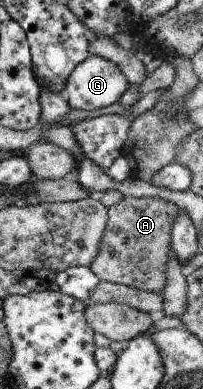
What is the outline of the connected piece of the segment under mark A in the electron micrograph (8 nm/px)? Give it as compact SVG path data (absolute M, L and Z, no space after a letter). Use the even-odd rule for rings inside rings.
M123 196L106 209L105 230L97 256L88 266L99 281L117 283L145 292L161 293L167 282L167 255L170 249L171 224L180 210L174 203L159 197Z

